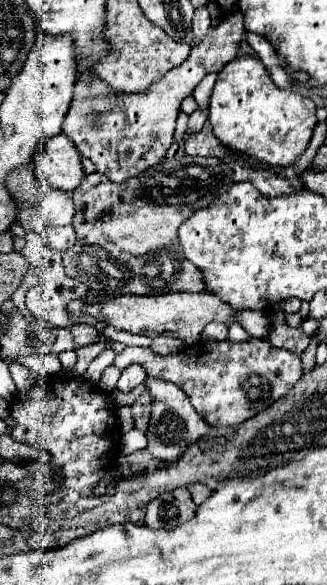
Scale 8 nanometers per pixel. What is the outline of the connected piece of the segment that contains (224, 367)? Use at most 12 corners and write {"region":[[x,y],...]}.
{"region":[[267,338],[199,342],[159,356],[126,346],[177,384],[209,426],[237,426],[283,398],[301,356]]}

